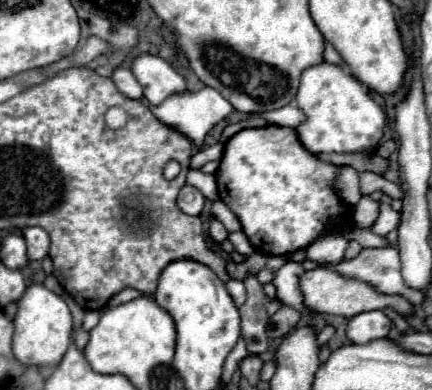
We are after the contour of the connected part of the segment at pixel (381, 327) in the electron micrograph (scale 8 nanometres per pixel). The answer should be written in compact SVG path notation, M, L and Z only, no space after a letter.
M372 310L372 312L360 312L354 318L350 318L346 334L350 342L366 344L370 340L386 338L390 328L392 328L390 318L382 310Z

